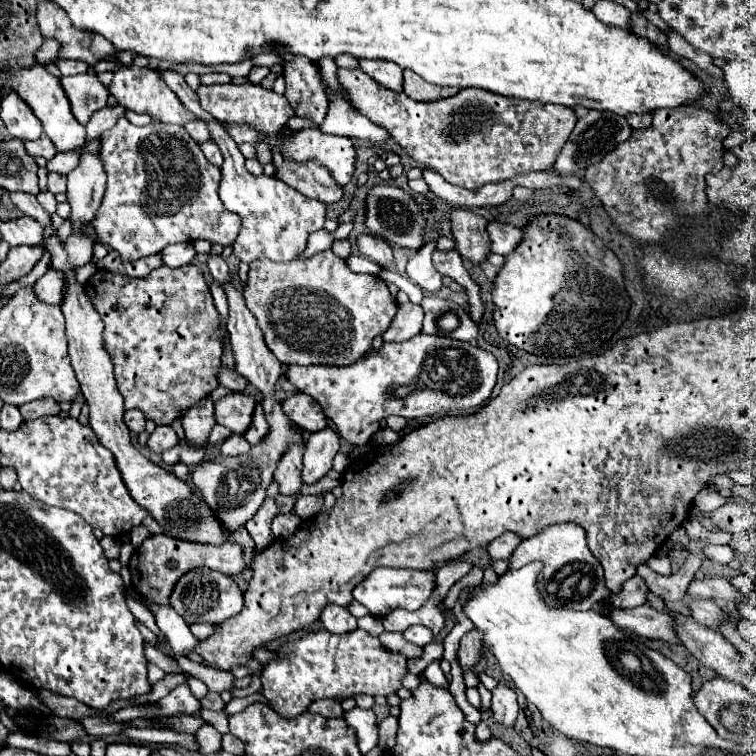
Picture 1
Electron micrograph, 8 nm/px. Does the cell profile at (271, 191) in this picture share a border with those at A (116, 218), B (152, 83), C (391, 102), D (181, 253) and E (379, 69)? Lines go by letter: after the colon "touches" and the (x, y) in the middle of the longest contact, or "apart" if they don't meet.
A: touches (227, 208)
B: touches (177, 96)
C: apart
D: apart
E: apart

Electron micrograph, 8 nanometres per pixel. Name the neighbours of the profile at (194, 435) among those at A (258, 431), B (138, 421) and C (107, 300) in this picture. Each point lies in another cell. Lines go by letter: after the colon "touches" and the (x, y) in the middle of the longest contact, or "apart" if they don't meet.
A: apart
B: apart
C: touches (194, 405)

